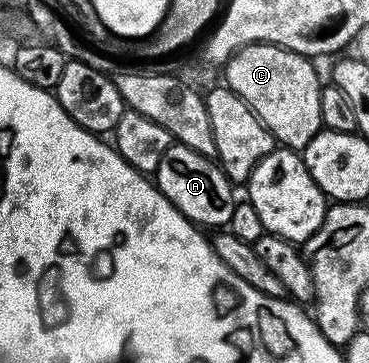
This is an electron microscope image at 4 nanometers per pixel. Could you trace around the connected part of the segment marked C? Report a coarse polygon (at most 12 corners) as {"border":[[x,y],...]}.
{"border":[[245,45],[224,84],[284,148],[323,129],[310,58]]}

